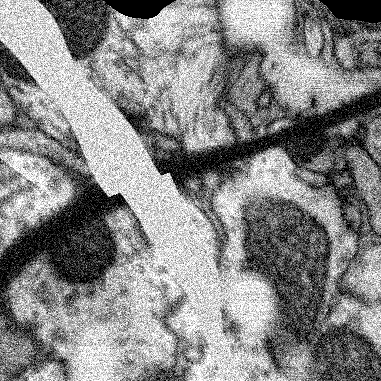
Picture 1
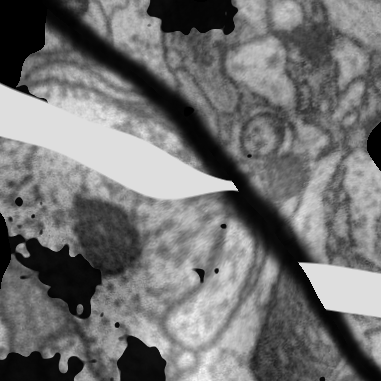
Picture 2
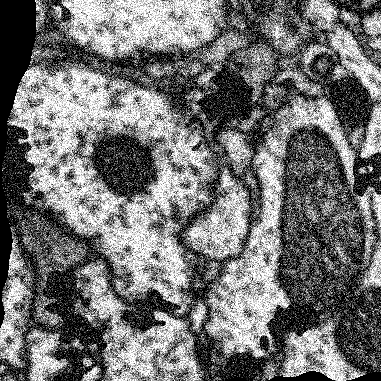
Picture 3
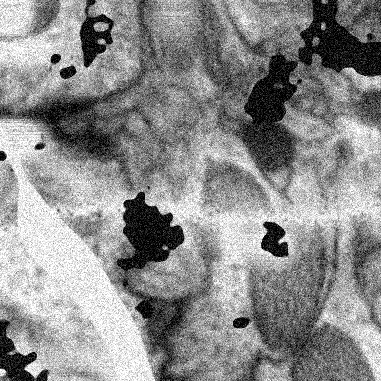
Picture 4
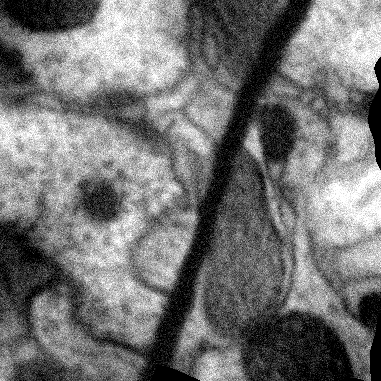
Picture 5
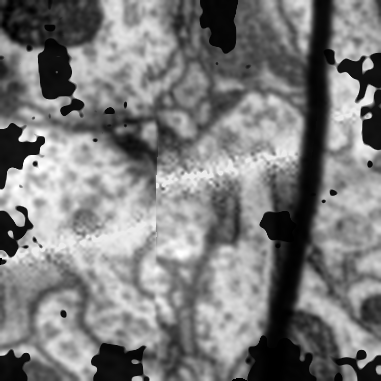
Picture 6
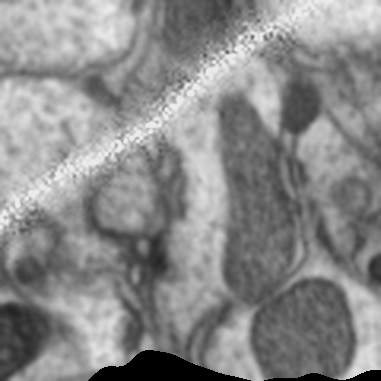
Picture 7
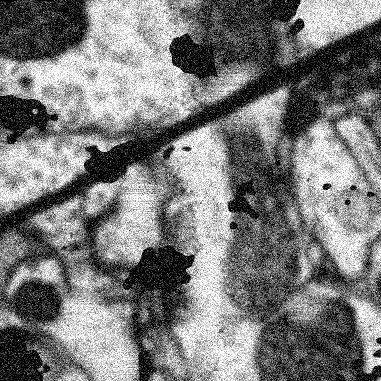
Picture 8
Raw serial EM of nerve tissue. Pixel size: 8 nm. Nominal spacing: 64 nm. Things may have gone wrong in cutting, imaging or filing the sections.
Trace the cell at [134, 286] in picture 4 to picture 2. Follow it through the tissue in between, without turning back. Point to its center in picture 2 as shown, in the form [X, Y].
[190, 319]

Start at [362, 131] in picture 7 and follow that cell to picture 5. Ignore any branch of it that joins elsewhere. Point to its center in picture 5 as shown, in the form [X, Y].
[312, 127]

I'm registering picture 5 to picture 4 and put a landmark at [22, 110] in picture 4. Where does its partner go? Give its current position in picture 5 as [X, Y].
[83, 92]

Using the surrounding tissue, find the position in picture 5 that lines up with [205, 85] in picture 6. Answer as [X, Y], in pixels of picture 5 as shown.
[223, 102]

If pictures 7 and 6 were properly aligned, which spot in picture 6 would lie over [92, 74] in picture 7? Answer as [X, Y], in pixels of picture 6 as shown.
[131, 130]

